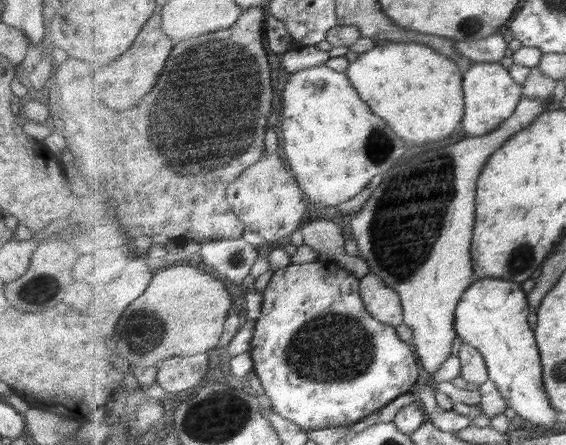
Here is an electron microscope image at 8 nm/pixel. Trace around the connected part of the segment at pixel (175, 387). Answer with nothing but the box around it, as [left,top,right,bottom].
[158,353,211,394]

